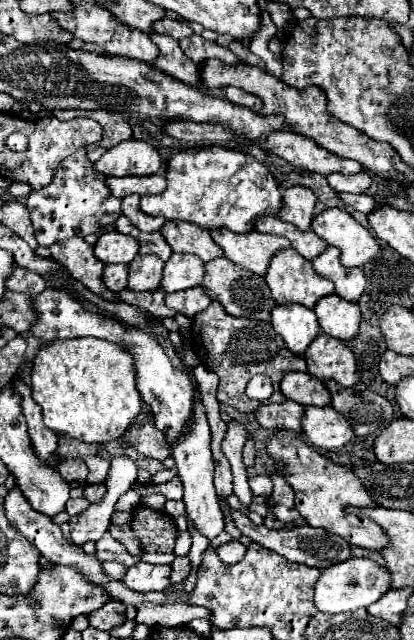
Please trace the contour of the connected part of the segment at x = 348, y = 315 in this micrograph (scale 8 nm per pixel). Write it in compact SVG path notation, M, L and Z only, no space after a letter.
M327 295L315 305L315 315L319 319L321 329L341 341L351 341L359 333L361 311L357 303L345 301L339 295Z

